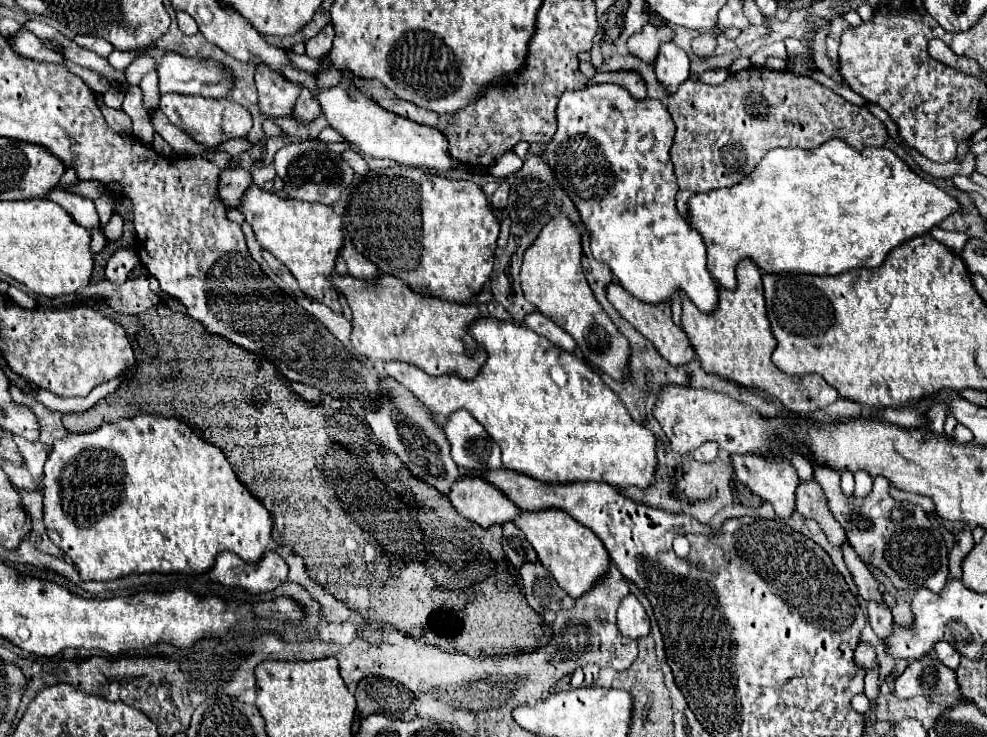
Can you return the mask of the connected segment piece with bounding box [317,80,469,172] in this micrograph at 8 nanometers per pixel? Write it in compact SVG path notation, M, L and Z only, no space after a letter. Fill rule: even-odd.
M343 80L331 90L319 92L317 96L323 114L331 128L335 128L347 142L355 144L357 152L371 158L389 158L403 166L415 166L415 168L431 168L431 170L463 170L467 172L469 166L461 164L449 154L449 142L447 138L431 126L423 126L417 122L411 122L403 116L395 116L393 112L387 112L379 108L373 100L367 100L361 92L355 92L355 86Z

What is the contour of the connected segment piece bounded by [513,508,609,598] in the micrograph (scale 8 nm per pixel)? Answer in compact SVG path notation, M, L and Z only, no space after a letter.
M547 508L537 512L523 512L513 520L513 524L525 534L525 538L535 548L541 564L555 576L555 580L561 584L565 592L569 592L573 598L579 598L587 588L599 580L609 564L609 554L603 546L603 542L581 522L573 520L567 512L559 508Z

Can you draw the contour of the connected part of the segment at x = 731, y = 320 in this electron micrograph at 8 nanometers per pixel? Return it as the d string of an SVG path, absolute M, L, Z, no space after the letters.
M751 258L741 260L737 266L737 288L727 290L719 286L719 302L715 312L701 312L685 294L679 294L683 302L683 318L681 326L689 336L691 346L695 348L705 372L719 374L721 378L733 380L747 388L757 388L779 400L787 410L797 414L811 414L815 410L827 408L829 404L839 400L839 392L829 386L817 374L791 376L779 372L779 368L771 362L771 354L775 350L775 338L771 332L771 324L765 312L763 286L759 266L753 264Z

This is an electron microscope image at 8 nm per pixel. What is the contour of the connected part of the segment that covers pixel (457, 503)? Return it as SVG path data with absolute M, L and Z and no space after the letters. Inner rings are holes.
M461 476L455 480L447 498L461 516L483 528L503 524L519 514L519 508L497 486L479 476Z

